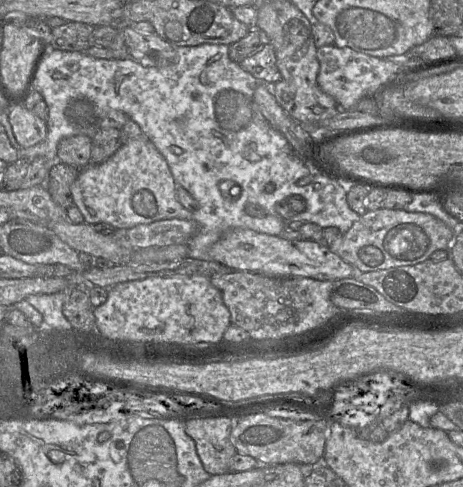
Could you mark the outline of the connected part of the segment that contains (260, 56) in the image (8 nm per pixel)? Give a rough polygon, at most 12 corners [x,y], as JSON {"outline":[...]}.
{"outline":[[270,43],[243,59],[240,66],[260,83],[281,79]]}

